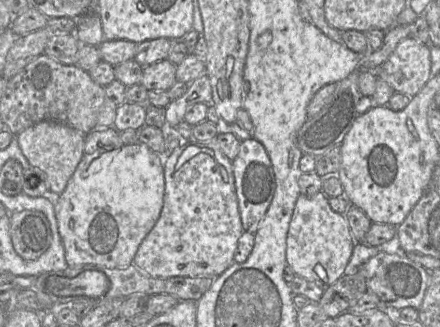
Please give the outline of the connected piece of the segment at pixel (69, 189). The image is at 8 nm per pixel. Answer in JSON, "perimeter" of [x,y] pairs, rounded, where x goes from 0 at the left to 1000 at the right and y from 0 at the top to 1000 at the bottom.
{"perimeter":[[[325,437],[191,471],[148,581],[125,612],[125,654],[157,820],[275,823],[302,804],[316,749],[357,679],[373,609],[370,477]]]}

